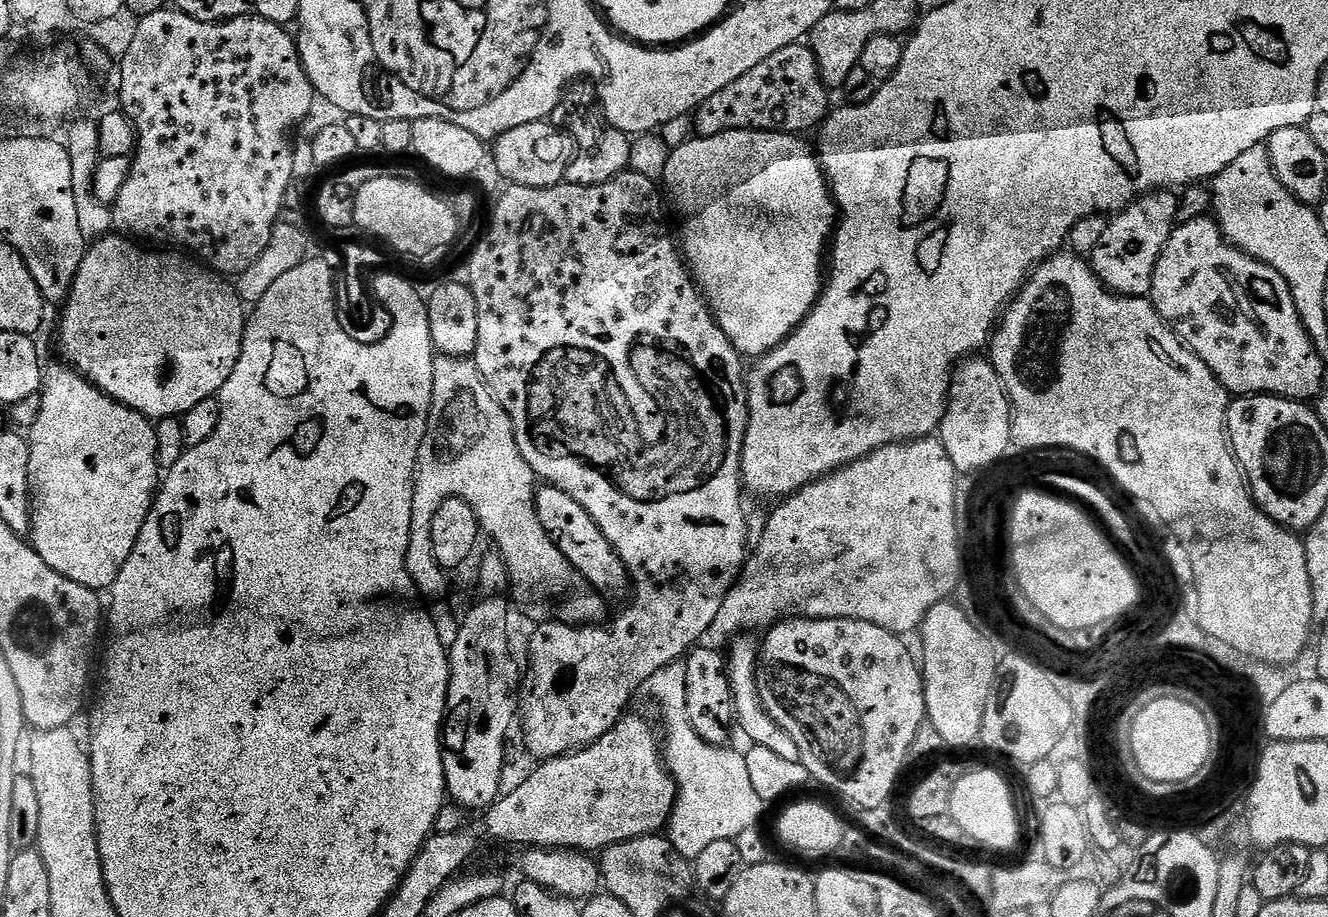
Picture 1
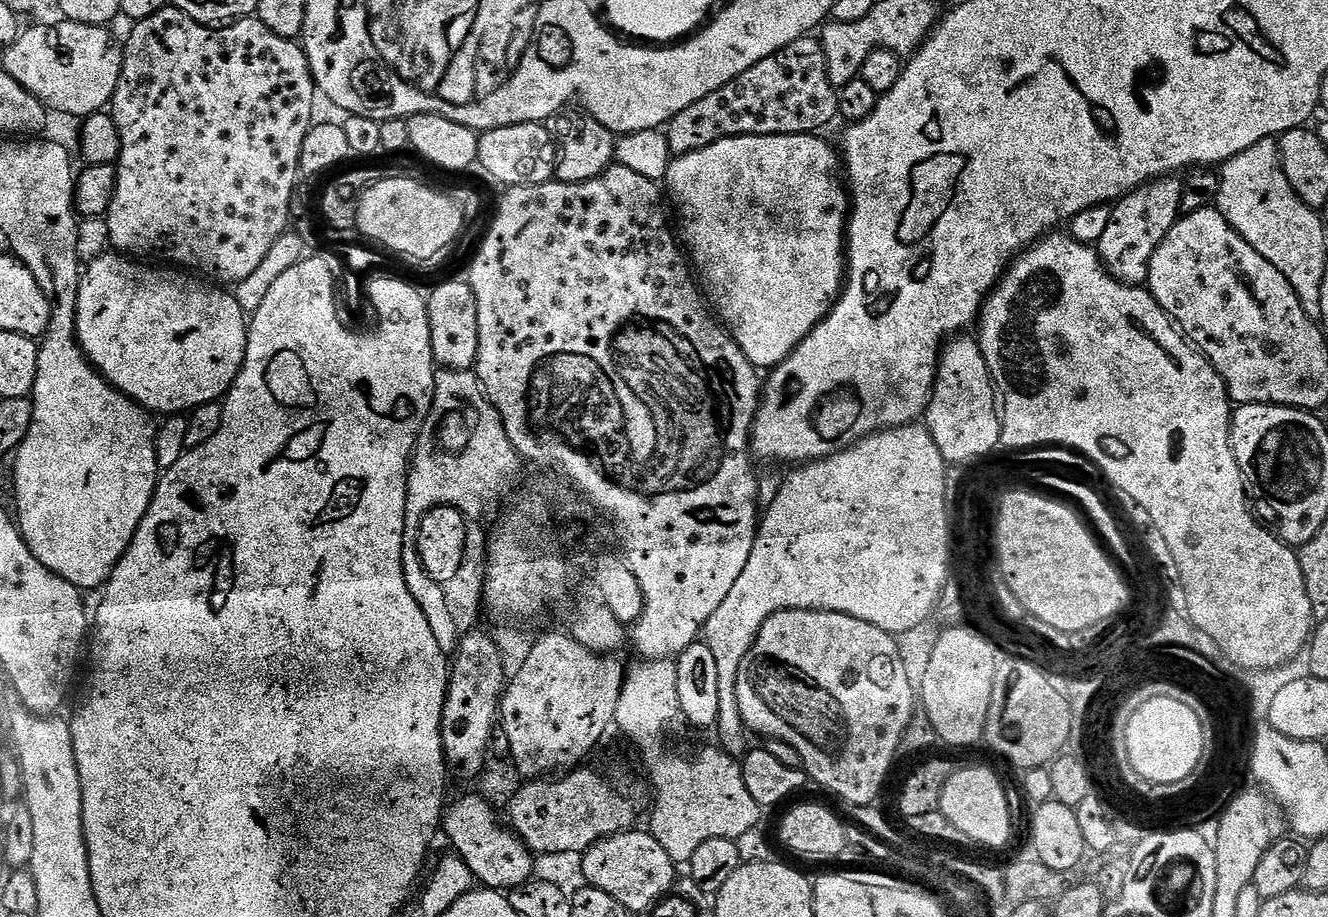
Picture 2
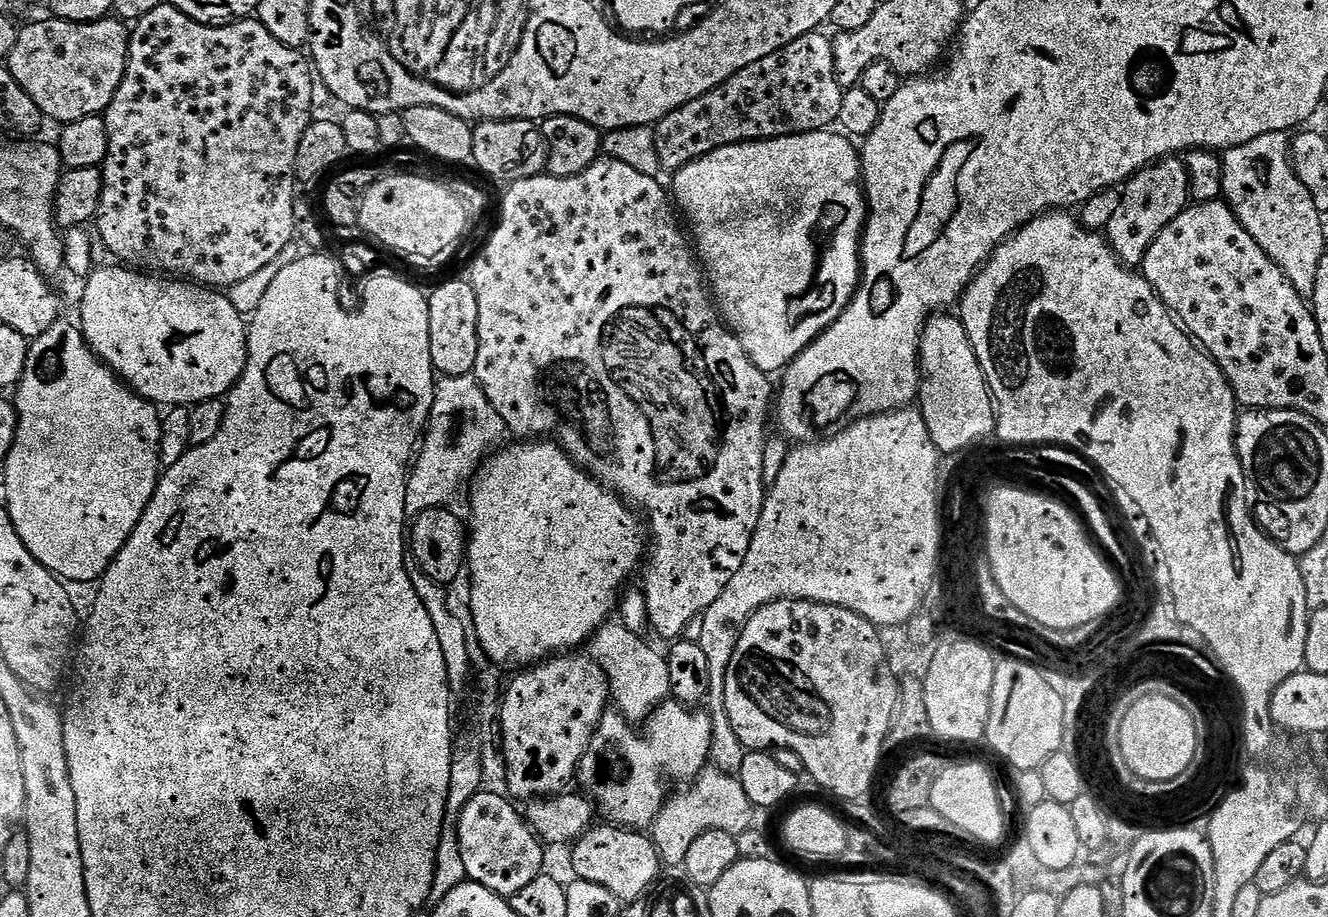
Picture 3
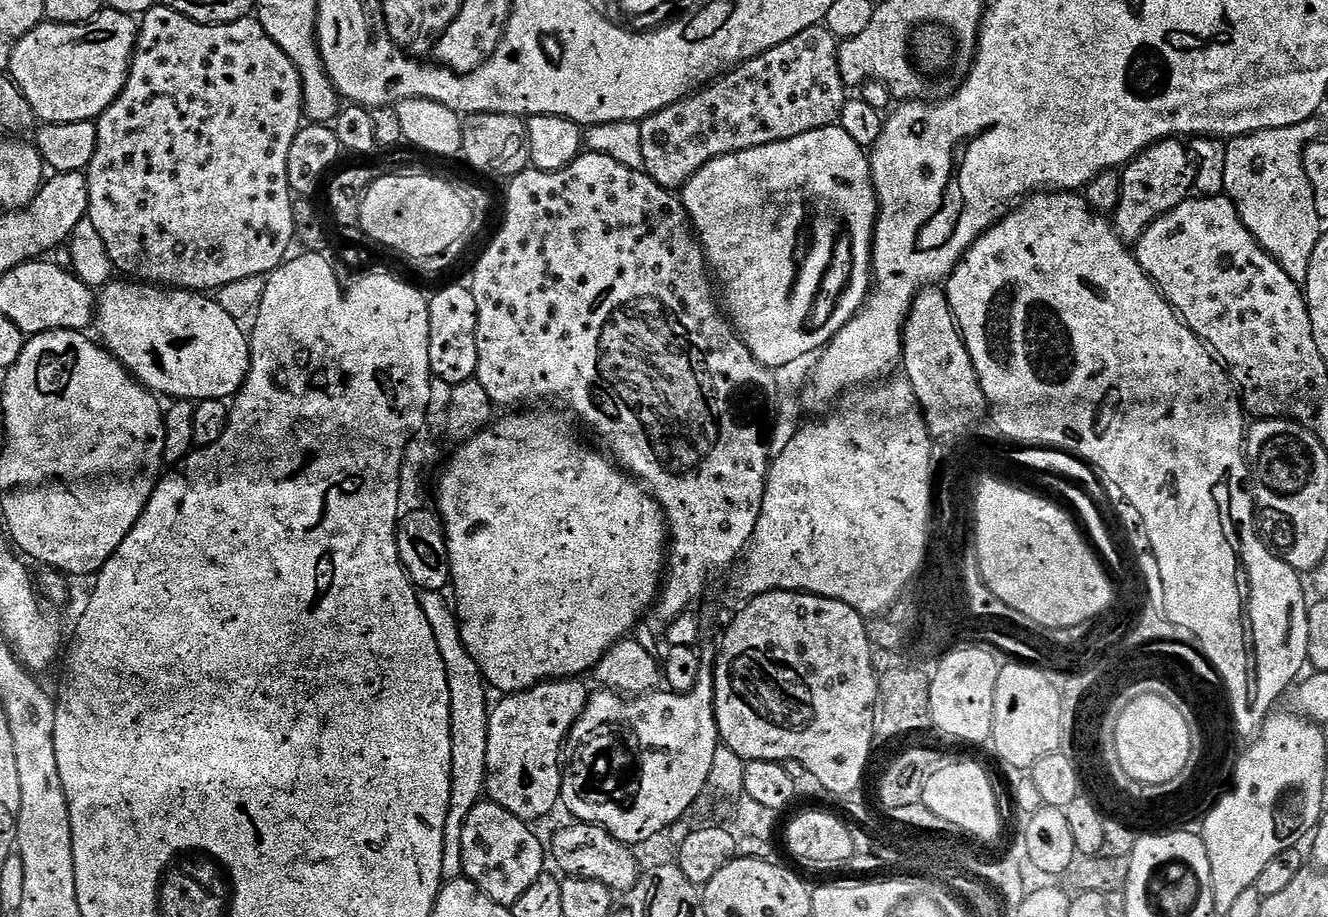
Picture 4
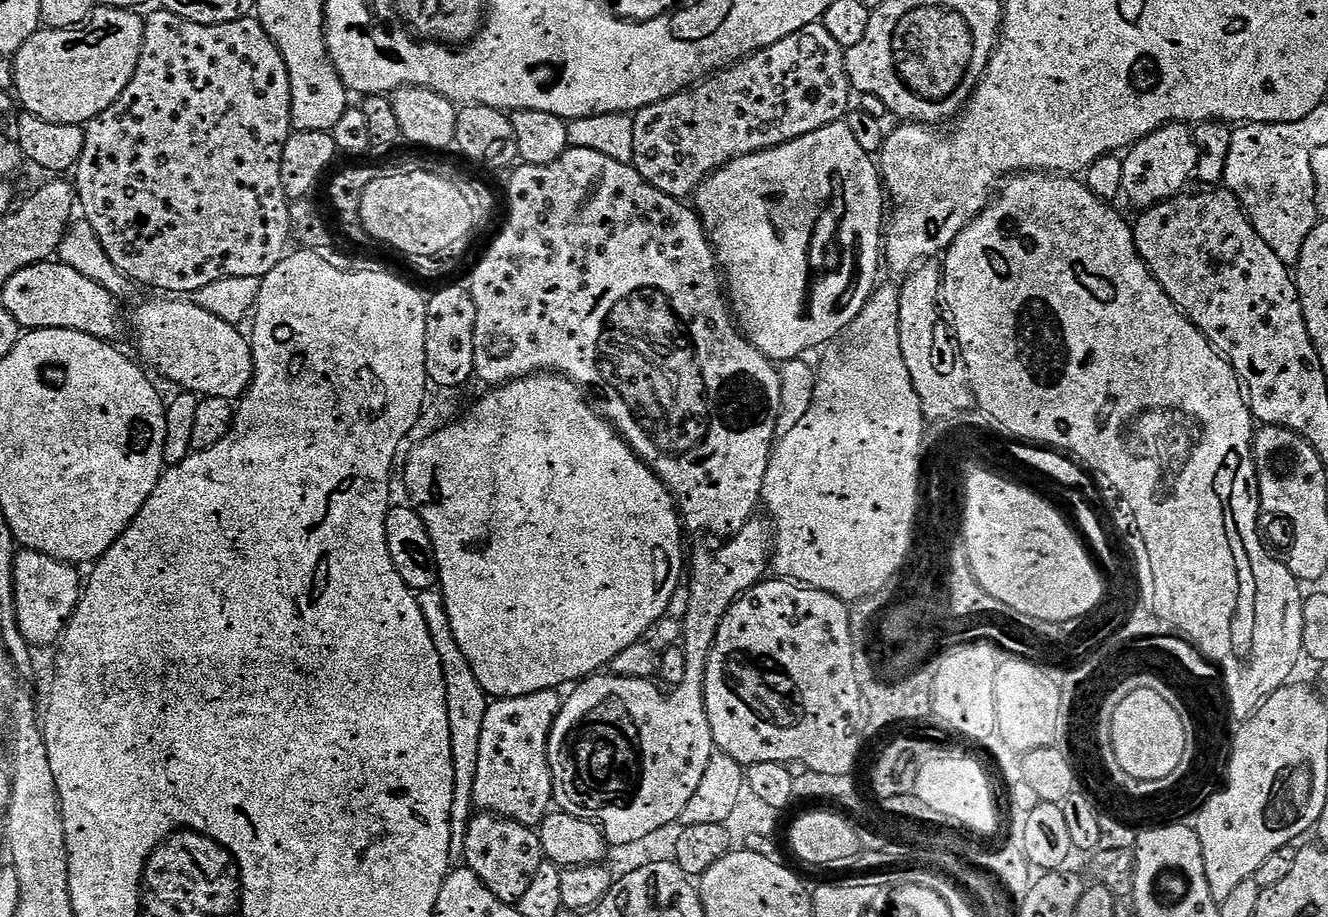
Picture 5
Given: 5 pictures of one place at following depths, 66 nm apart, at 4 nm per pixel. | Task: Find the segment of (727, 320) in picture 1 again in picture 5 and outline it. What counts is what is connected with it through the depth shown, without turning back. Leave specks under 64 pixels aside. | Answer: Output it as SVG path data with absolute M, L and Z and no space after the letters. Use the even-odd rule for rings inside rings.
M844 122L822 126L822 130L814 130L814 134L806 134L777 148L731 160L725 168L720 168L713 176L707 176L700 183L694 193L694 207L716 250L716 263L722 269L722 276L726 281L731 311L738 321L740 331L762 355L773 362L803 357L806 354L803 352L834 339L839 332L841 335L852 325L854 318L858 318L862 306L866 306L878 287L876 275L880 272L880 264L882 268L882 237L886 232L884 204L886 208L886 189L877 161L866 150L862 150L862 146L858 146L858 138L850 134L847 123Z

